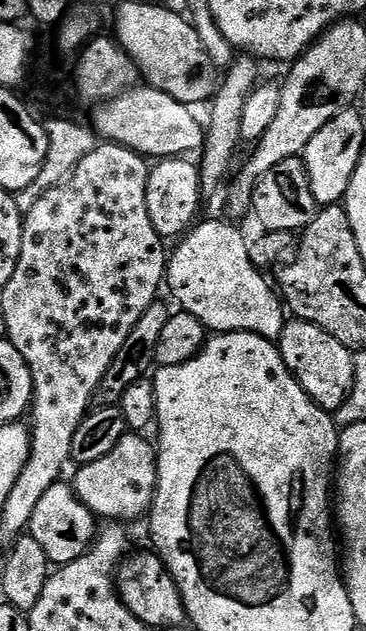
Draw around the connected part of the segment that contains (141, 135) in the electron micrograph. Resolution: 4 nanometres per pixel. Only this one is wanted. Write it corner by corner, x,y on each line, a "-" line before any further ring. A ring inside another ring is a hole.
149,85
135,86
124,94
117,95
115,99
95,106
93,111
93,130
103,140
118,143
154,161
186,157
191,154
189,151
201,152
206,141
203,124
194,120
194,115
190,112
193,110
187,104
176,101
168,97
168,93

